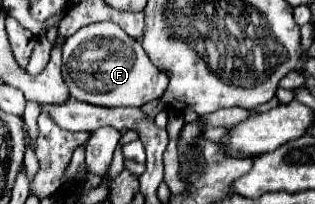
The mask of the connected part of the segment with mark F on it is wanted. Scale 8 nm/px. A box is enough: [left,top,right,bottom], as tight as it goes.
[62,21,168,107]

